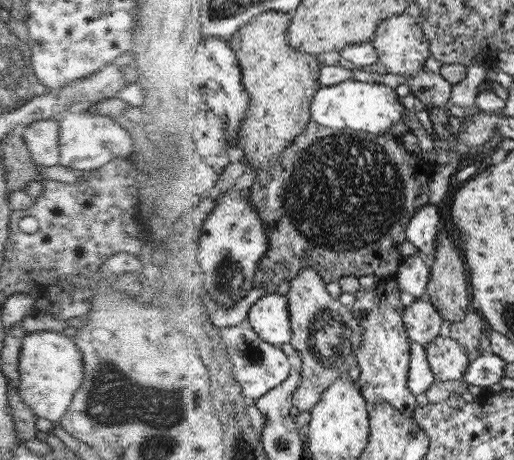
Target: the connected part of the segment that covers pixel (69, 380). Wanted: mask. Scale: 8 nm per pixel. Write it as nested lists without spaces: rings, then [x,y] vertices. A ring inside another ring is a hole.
[[[52,331],[27,333],[19,357],[19,394],[37,417],[60,423],[83,380],[83,361],[74,338]]]

